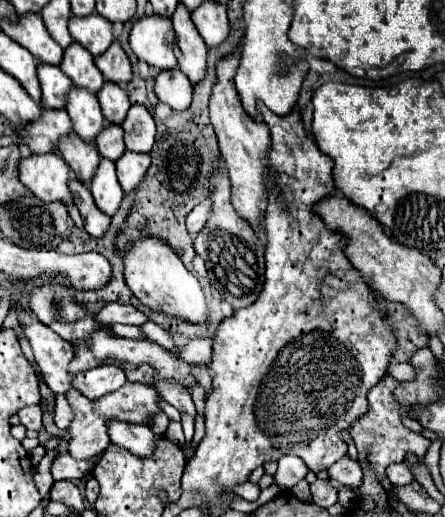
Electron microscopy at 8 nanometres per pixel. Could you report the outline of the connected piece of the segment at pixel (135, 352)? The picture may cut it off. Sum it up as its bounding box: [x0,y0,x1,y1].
[69,329,197,389]

